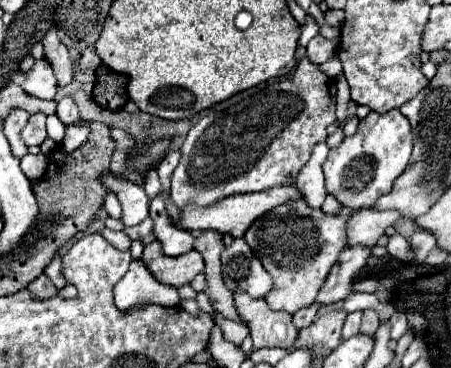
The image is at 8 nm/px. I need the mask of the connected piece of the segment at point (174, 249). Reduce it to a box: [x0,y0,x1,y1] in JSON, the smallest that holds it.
[149,195,195,257]

